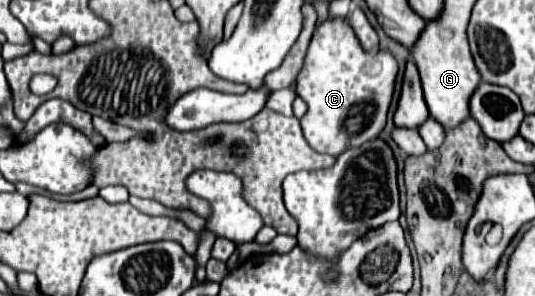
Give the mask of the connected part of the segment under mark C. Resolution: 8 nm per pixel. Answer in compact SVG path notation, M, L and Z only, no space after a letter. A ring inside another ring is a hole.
M348 17L326 19L314 31L304 61L304 69L298 75L298 83L296 83L298 97L302 97L308 105L308 111L300 119L300 125L310 147L316 149L318 153L330 153L336 157L338 153L342 153L342 149L350 149L354 145L362 145L378 137L386 125L386 115L396 87L396 75L398 75L398 61L392 55L392 51L378 51L378 53L366 51L358 41Z

